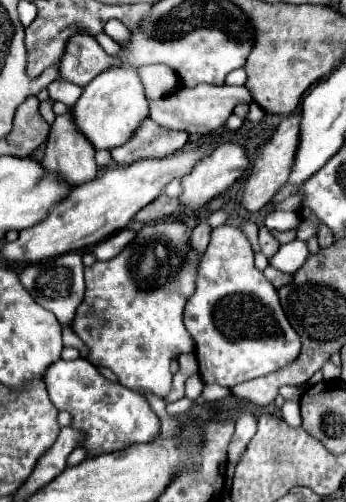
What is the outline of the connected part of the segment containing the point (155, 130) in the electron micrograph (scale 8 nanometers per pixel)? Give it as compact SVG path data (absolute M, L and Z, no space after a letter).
M147 117L145 123L141 123L141 127L137 127L137 133L133 133L133 139L129 139L125 145L113 147L109 151L117 165L129 165L129 163L135 163L141 159L167 157L167 155L183 149L187 139L189 139L187 131L165 129Z

